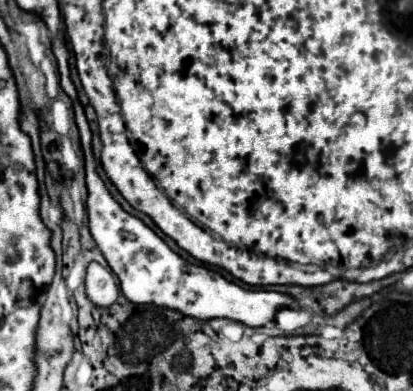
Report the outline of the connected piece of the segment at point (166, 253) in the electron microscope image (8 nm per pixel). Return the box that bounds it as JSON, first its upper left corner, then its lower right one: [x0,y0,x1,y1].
[77,124,293,328]

